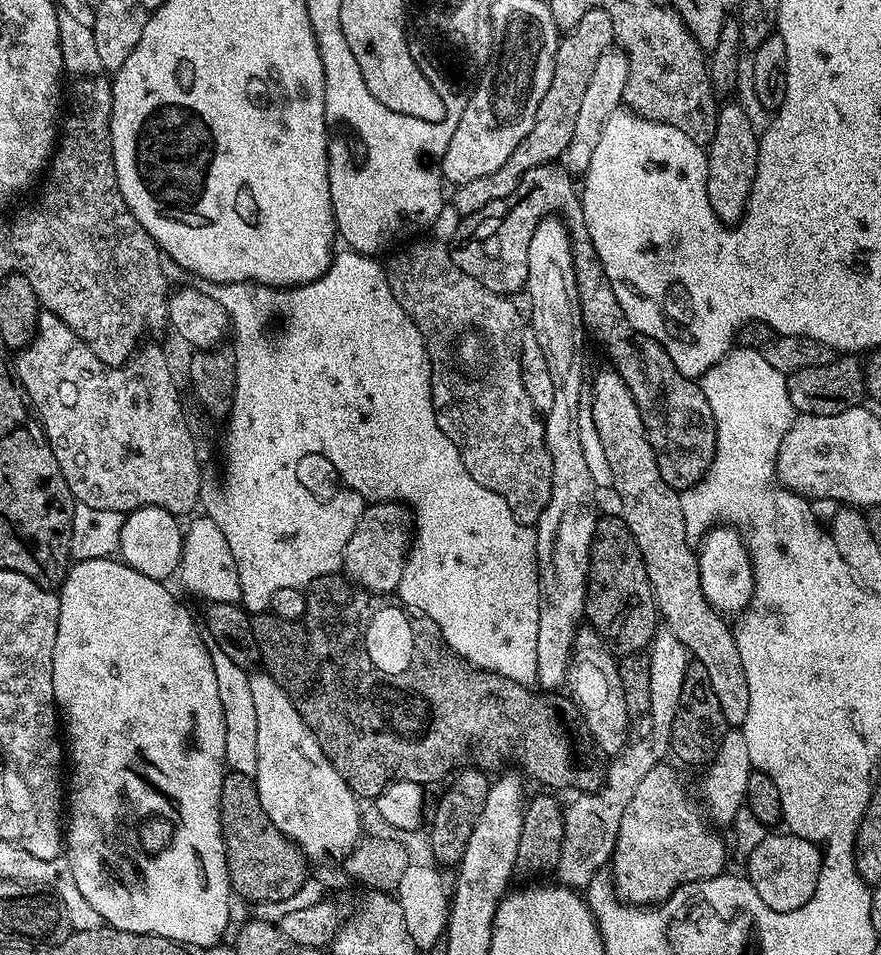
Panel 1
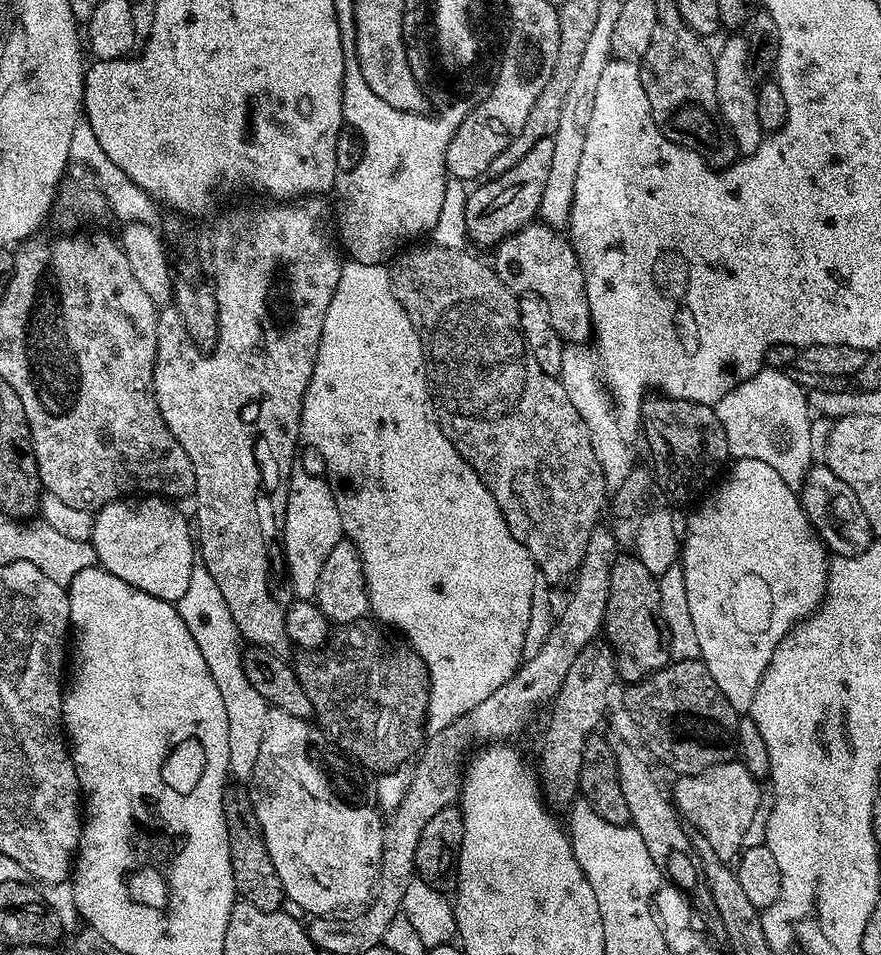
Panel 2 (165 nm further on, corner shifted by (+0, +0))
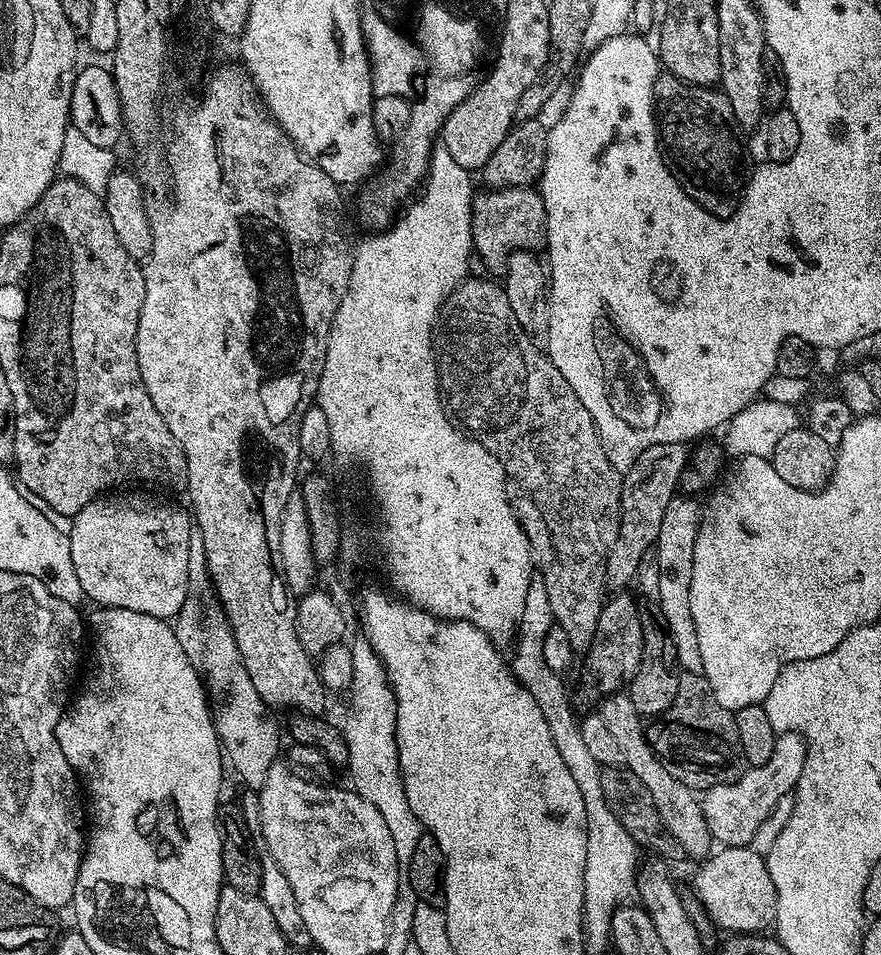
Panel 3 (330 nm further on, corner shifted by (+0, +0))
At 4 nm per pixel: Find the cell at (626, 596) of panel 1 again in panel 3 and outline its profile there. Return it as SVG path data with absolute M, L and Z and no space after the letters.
M655 599L638 603L638 618L642 622L642 658L638 670L626 685L626 694L630 702L634 702L634 710L642 718L648 716L663 717L678 694L678 682L682 675L676 662L674 638L670 638L666 618L662 618L662 610Z

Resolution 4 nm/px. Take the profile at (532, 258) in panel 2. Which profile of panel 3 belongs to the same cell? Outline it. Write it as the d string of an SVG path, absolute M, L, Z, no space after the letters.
M535 187L488 188L472 198L470 244L492 274L503 273L508 255L517 250L540 250L545 247L546 206Z

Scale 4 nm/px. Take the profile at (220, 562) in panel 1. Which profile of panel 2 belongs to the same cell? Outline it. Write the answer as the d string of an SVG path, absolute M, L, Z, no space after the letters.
M198 562L190 570L190 583L186 585L186 594L175 601L176 614L190 630L192 642L198 646L200 659L206 662L208 676L214 678L216 692L222 694L224 707L224 727L226 729L226 768L236 780L251 781L254 765L258 762L258 749L262 746L262 734L266 730L266 718L270 705L254 690L250 678L246 678L242 641L238 626L234 626L234 617L226 606L226 598L222 598L222 590L214 578L210 578L210 570L206 570L203 562Z

